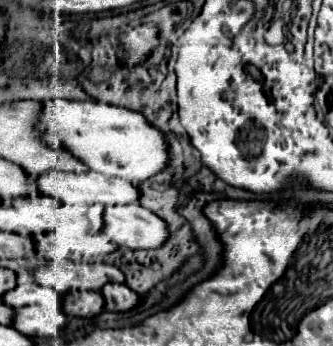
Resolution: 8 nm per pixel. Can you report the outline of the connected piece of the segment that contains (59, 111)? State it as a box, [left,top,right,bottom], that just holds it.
[36,98,166,182]

